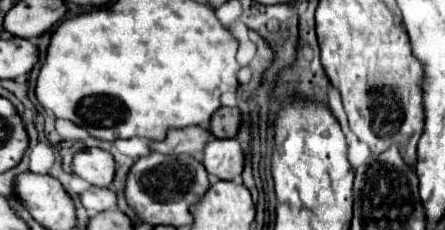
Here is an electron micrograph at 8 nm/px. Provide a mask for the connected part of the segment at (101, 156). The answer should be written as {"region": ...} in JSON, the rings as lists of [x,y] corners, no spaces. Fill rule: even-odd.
{"region":[[[100,148],[80,150],[72,160],[72,172],[92,186],[110,186],[114,178],[114,158]]]}

